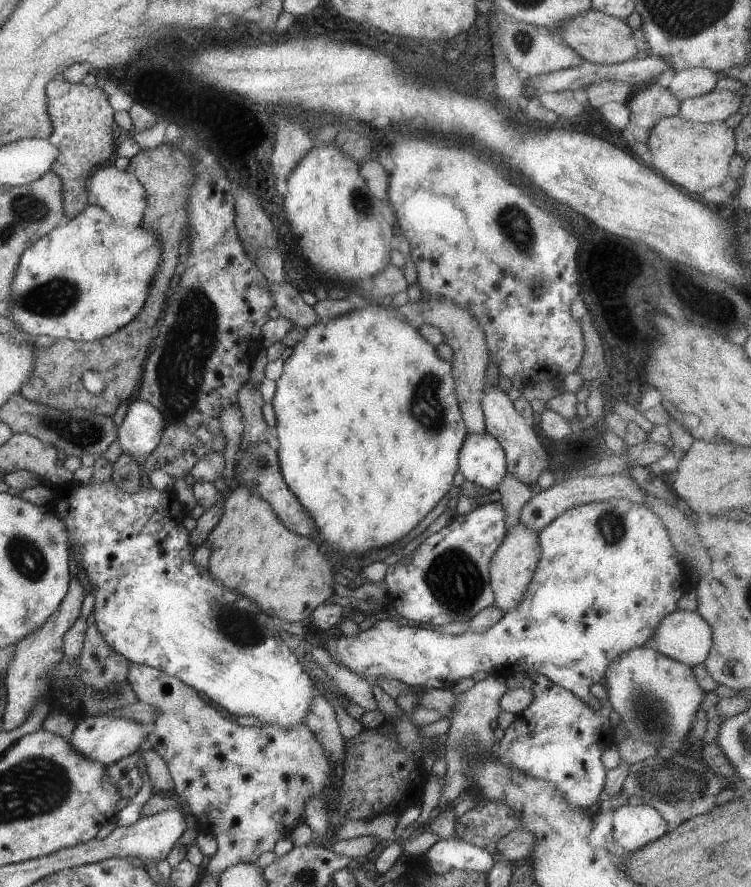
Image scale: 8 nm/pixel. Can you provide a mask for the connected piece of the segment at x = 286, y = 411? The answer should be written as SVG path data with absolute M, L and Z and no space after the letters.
M376 301L370 305L360 303L356 310L351 310L348 314L340 314L332 319L323 318L312 324L306 330L306 336L293 347L292 355L284 361L282 376L276 380L277 389L272 404L277 418L277 453L282 476L288 488L314 516L320 532L326 536L324 540L343 558L362 557L367 552L379 551L402 540L452 490L454 474L459 472L458 456L468 430L454 390L456 383L452 364L440 358L436 347L421 332L406 320L400 320L390 307Z

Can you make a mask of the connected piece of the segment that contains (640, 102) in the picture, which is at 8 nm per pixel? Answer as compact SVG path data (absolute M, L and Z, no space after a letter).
M657 80L647 83L643 88L635 90L627 103L630 109L628 126L623 128L624 138L630 144L647 144L650 130L656 126L660 118L679 114L680 101L669 87L660 85Z

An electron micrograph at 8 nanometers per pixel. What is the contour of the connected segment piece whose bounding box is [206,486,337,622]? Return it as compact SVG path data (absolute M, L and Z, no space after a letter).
M239 486L228 494L224 502L224 512L212 532L208 534L206 542L210 544L210 550L212 550L207 566L212 576L220 580L224 586L234 588L240 594L248 596L262 610L267 611L270 618L277 618L282 622L300 622L308 618L335 592L334 577L337 570L320 552L320 546L309 537L298 536L290 532L280 522L272 506L260 498L256 492L250 492L246 486Z

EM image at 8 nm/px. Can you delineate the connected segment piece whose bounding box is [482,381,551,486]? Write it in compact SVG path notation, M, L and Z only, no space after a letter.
M486 381L484 384L484 396L482 396L482 410L484 412L486 430L504 449L508 463L507 472L514 475L522 484L532 486L537 484L542 472L549 470L550 460L544 446L538 440L538 436L532 428L530 421L522 418L514 403L510 402L506 392Z

